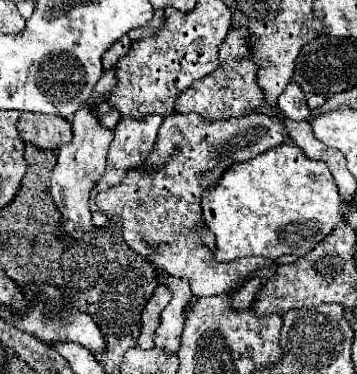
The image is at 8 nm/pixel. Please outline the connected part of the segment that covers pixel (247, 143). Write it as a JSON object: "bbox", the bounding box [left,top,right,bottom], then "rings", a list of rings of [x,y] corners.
{"bbox":[97,114,287,296],"rings":[[[171,114],[163,120],[147,160],[139,168],[129,170],[119,186],[97,194],[97,210],[109,220],[119,218],[123,222],[123,238],[137,254],[155,262],[157,268],[171,276],[189,278],[195,296],[223,294],[235,286],[235,280],[249,278],[253,270],[267,268],[273,260],[250,256],[227,263],[217,262],[197,232],[203,224],[201,194],[215,186],[221,174],[233,164],[251,160],[283,144],[285,138],[287,130],[277,116],[249,114],[243,118],[209,122],[197,118],[197,114]]]}

